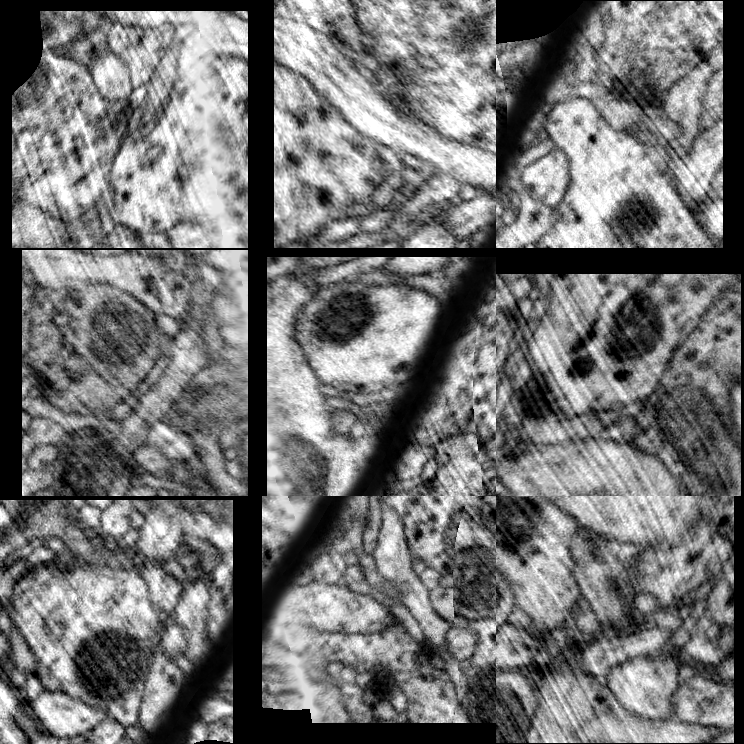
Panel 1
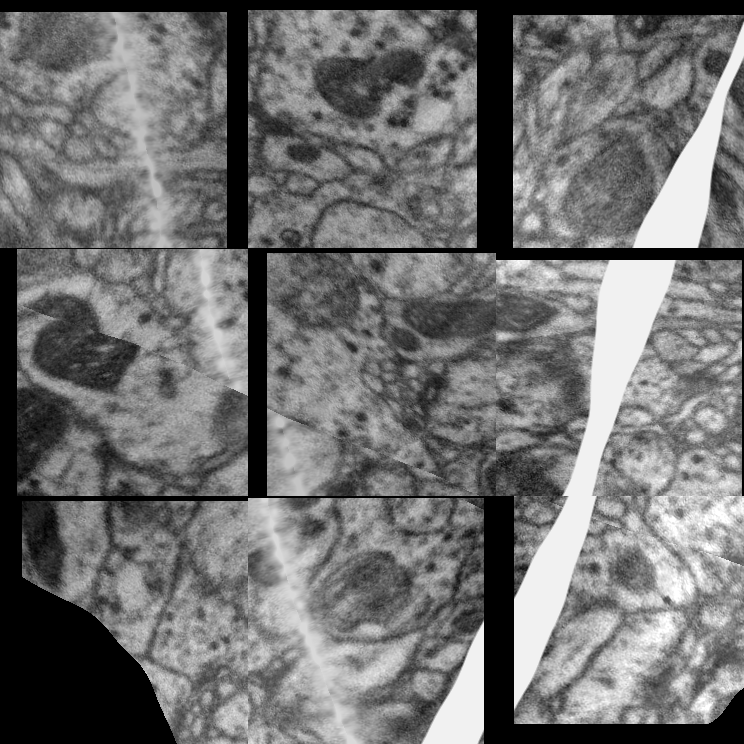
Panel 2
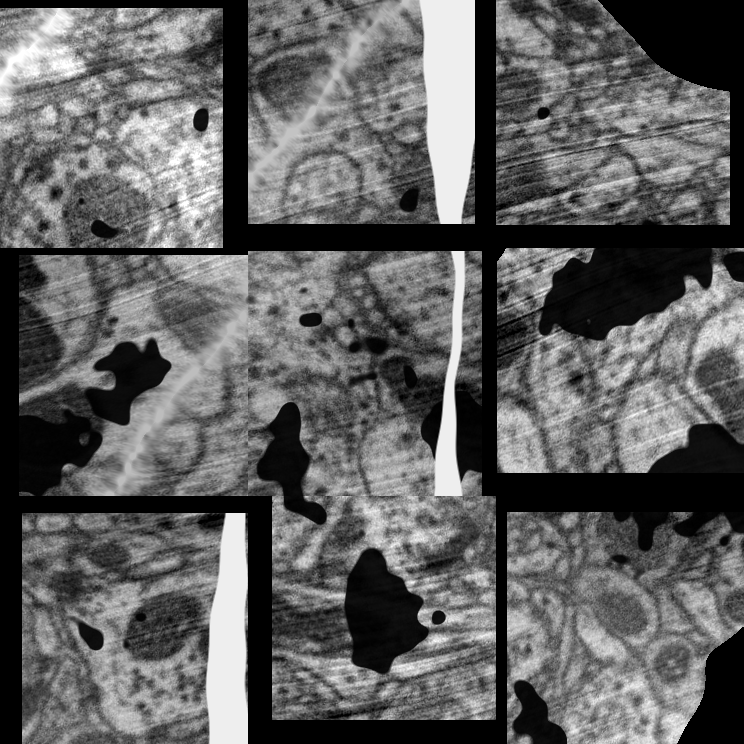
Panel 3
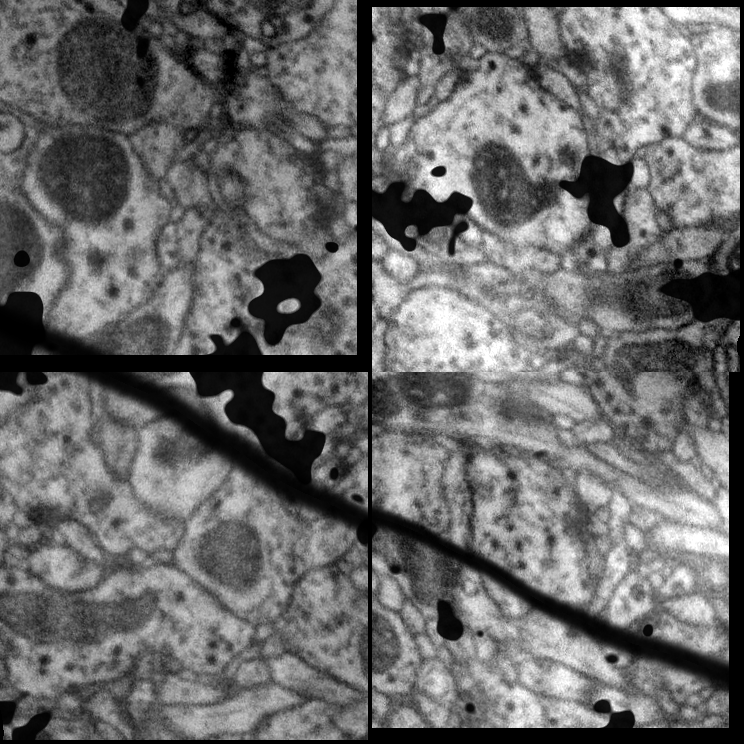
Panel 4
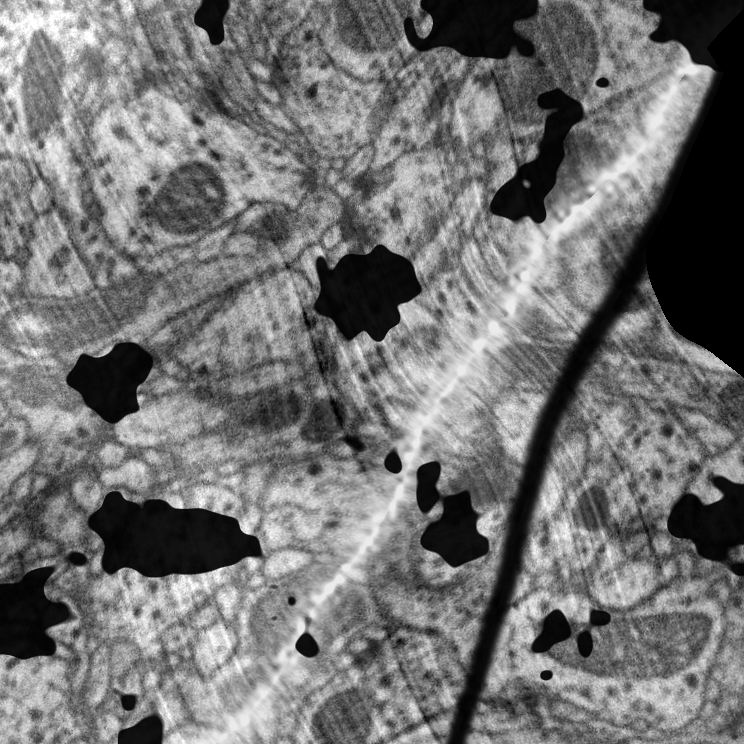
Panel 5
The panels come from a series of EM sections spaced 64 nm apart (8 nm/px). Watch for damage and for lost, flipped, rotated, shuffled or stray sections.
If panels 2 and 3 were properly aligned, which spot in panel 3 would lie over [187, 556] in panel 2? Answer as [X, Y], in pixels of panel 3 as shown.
[610, 404]

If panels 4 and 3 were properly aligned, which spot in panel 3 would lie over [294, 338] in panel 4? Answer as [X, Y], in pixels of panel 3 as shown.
[305, 385]

